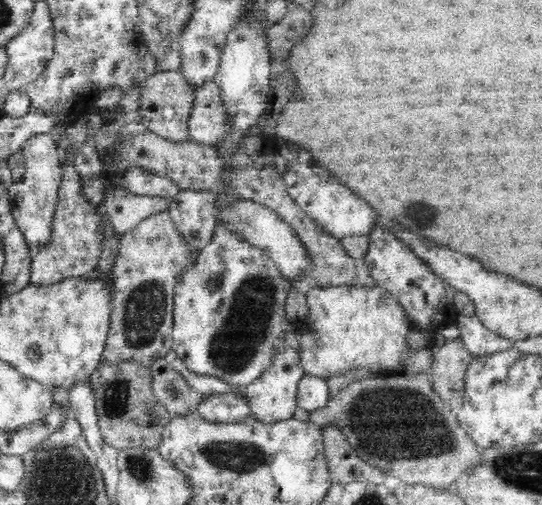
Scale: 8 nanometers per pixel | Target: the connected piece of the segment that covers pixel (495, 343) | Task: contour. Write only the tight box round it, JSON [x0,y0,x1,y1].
[455,313,516,355]

